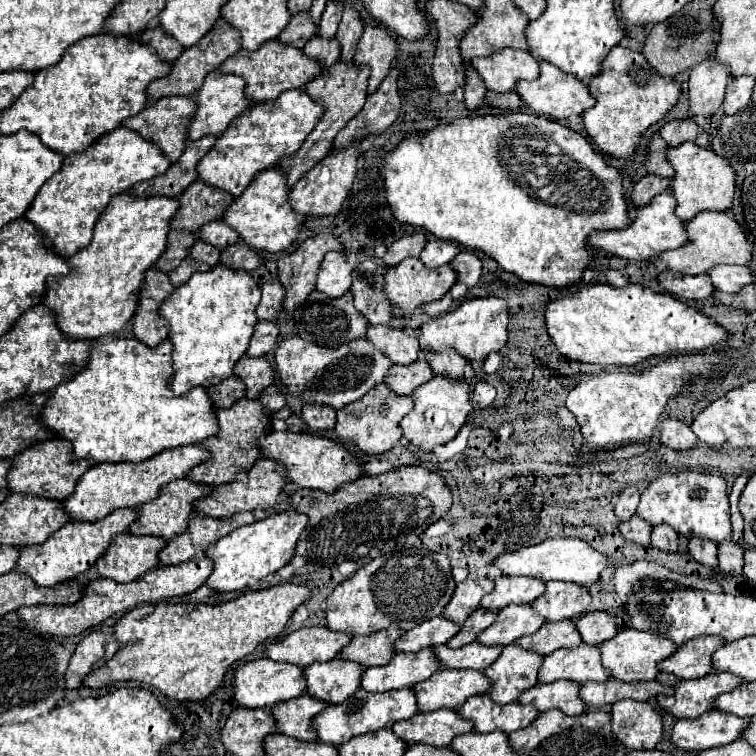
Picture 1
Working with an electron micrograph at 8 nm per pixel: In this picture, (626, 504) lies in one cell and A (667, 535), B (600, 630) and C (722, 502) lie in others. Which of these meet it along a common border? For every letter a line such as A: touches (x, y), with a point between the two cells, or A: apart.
A: apart
B: apart
C: touches (638, 503)

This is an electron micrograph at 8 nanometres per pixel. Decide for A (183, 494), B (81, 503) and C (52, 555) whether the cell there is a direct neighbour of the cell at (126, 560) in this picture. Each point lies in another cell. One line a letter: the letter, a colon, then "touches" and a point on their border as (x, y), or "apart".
A: touches (147, 535)
B: apart
C: touches (110, 545)

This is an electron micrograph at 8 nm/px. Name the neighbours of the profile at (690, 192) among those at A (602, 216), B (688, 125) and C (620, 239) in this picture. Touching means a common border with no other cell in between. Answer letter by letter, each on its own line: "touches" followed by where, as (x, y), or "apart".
A: apart
B: touches (692, 142)
C: touches (675, 207)

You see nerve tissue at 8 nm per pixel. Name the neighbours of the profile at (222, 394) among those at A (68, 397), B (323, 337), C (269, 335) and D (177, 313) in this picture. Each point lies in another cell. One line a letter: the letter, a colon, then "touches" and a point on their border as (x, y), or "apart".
A: touches (211, 398)
B: apart
C: apart
D: touches (220, 382)

